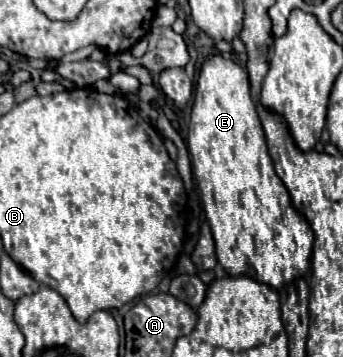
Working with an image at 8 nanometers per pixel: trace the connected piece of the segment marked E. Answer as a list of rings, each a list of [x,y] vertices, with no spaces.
[[[213,55],[201,65],[187,129],[187,149],[191,155],[193,179],[201,191],[205,215],[217,245],[217,261],[221,267],[233,277],[249,275],[275,289],[283,289],[293,279],[305,275],[313,249],[313,231],[309,223],[305,223],[305,217],[293,207],[287,187],[273,169],[255,101],[249,93],[247,71],[237,61]]]

